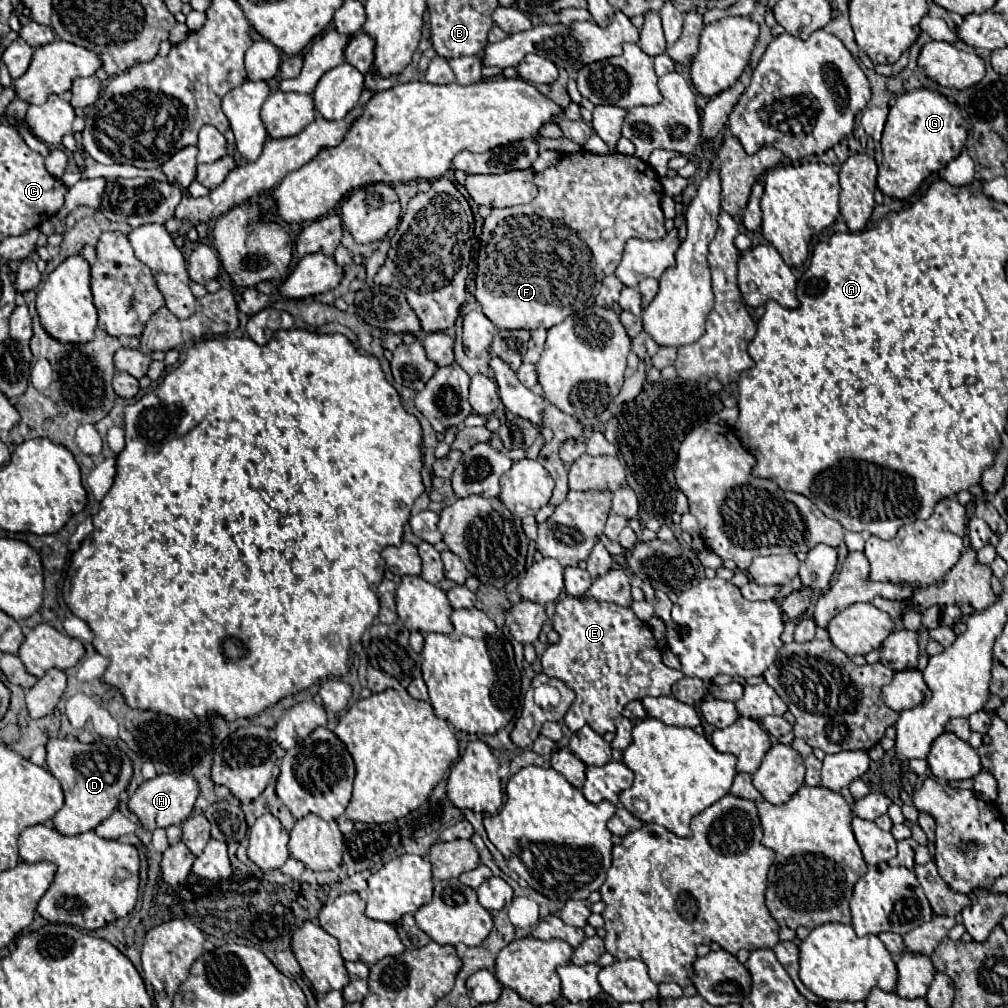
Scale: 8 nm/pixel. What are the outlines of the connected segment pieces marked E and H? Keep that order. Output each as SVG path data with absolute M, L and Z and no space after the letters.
M564 598L556 606L556 614L552 618L554 630L560 634L560 642L550 646L542 654L544 674L550 678L560 678L572 692L576 692L576 700L564 716L564 724L578 732L584 724L594 732L604 736L606 732L614 732L614 720L622 714L624 706L632 700L642 700L646 696L670 696L672 684L684 678L680 670L672 670L664 666L660 650L656 648L656 640L646 622L642 622L632 608L624 608L612 602L596 602L596 600L578 600Z
M168 772L168 774L158 774L156 778L144 782L136 794L130 798L128 808L142 820L142 824L148 830L154 828L168 828L172 824L182 824L194 808L194 802L200 794L200 784L192 774L182 774L182 772Z

